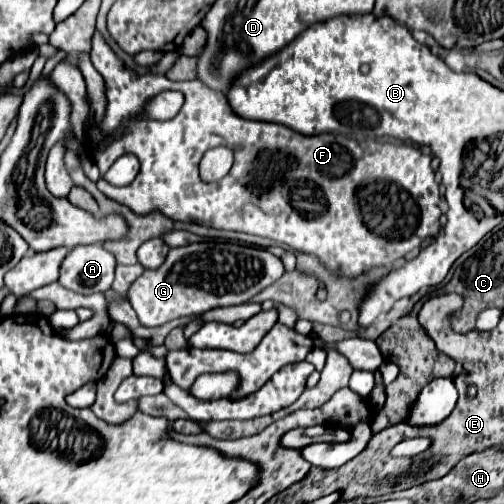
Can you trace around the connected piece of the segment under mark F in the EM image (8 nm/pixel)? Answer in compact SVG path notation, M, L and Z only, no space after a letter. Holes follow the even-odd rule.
M94 33L92 41L92 65L106 81L108 111L100 125L90 125L88 143L96 145L96 135L108 135L120 126L125 126L125 133L114 143L106 147L96 159L100 173L104 175L108 167L124 153L134 153L140 159L140 173L130 185L117 187L106 183L104 179L97 182L100 191L110 199L128 205L136 213L150 213L152 209L162 211L164 215L174 217L174 221L196 221L216 229L232 229L258 237L272 239L276 243L288 245L294 251L310 253L320 259L320 263L336 277L360 277L372 267L390 267L396 259L414 255L422 241L432 241L440 231L440 191L430 165L432 157L424 155L414 145L394 145L380 141L356 141L338 133L320 133L320 135L302 135L278 123L250 121L232 111L228 99L220 91L208 89L200 81L170 81L166 71L178 59L178 51L166 53L156 63L156 75L136 75L128 71L124 63L112 53L104 39ZM162 89L182 91L186 101L180 113L172 121L148 121L138 123L132 117L140 107L160 93ZM226 145L234 151L234 165L230 173L216 181L204 183L198 175L198 163L206 149Z

